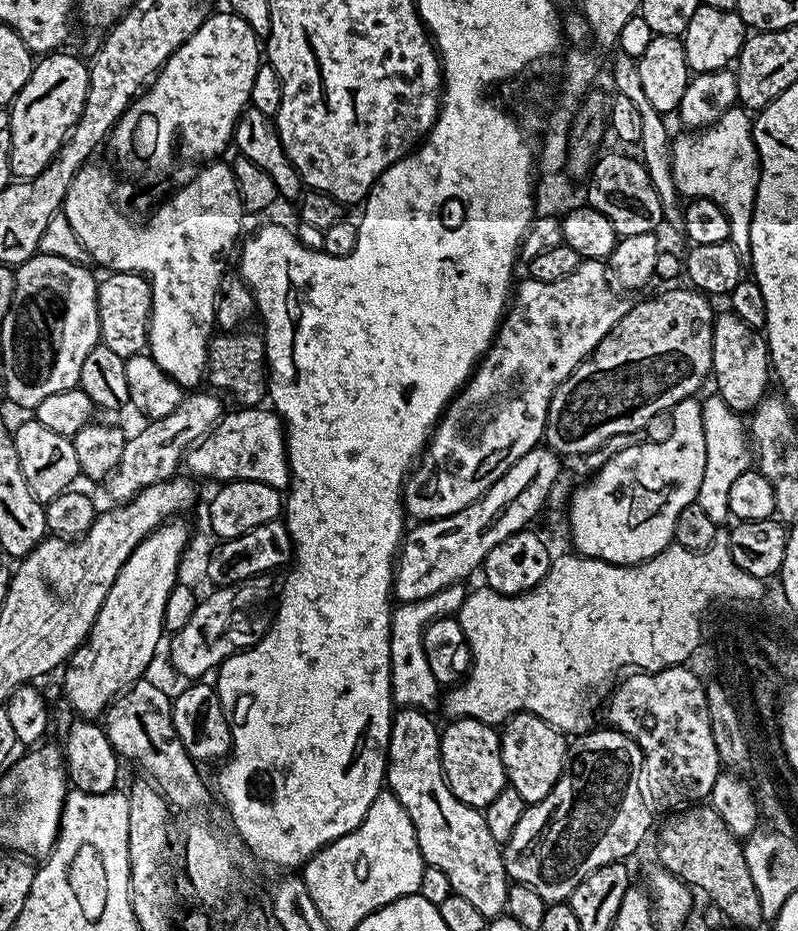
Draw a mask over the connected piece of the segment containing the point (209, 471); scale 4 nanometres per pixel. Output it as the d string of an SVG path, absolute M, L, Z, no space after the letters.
M240 406L235 410L221 416L216 427L189 448L183 467L188 467L193 477L201 476L204 480L253 480L271 488L287 489L288 441L280 417L264 406Z

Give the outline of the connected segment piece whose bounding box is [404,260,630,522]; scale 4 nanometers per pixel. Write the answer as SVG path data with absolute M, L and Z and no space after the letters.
M581 260L578 270L574 270L570 278L558 278L558 282L524 278L521 284L519 281L515 285L504 319L500 321L500 329L496 331L487 354L444 409L444 415L432 429L418 463L404 481L404 511L409 517L417 516L415 519L420 522L440 520L470 506L479 496L486 494L486 490L490 490L490 486L494 486L494 482L498 482L518 458L527 456L531 448L543 441L552 395L628 313L629 301L624 301L619 294L602 260Z

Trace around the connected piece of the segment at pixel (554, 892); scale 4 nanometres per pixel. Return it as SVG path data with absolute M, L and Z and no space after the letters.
M611 726L603 727L597 732L589 730L577 735L571 741L570 755L554 790L550 790L550 794L546 794L546 798L538 803L528 805L514 834L510 834L507 844L502 848L509 881L538 890L540 897L548 904L567 901L578 882L594 874L594 870L607 864L627 861L627 856L643 842L644 832L652 832L654 828L653 809L642 783L643 750L625 732L617 732Z

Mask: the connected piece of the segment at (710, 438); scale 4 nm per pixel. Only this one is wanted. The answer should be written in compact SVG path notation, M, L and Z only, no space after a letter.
M719 394L711 395L702 400L702 430L706 430L706 470L702 474L702 486L696 495L696 503L720 526L723 520L729 519L730 485L753 467L754 457L741 413L733 410Z

